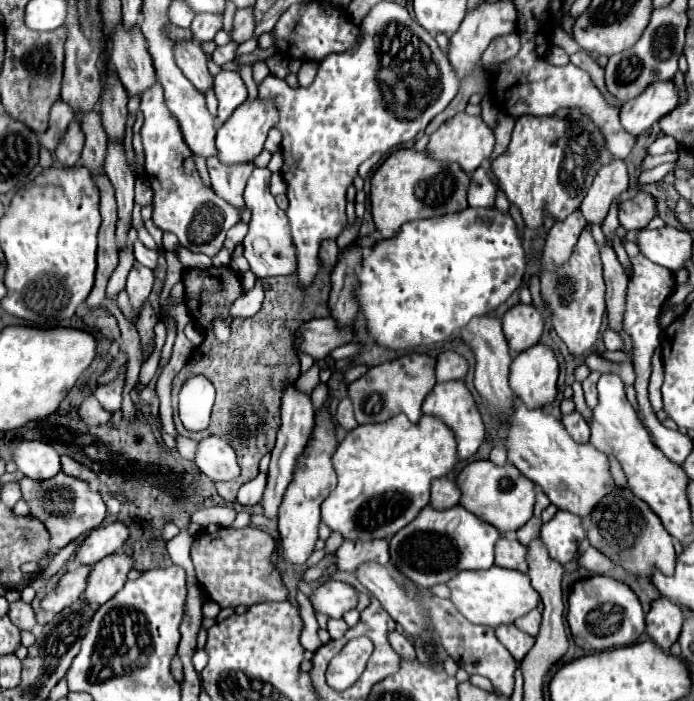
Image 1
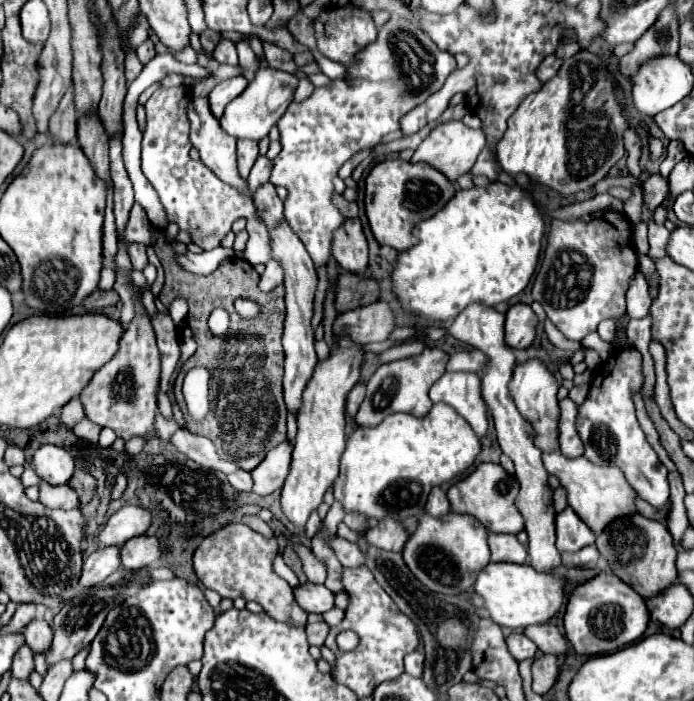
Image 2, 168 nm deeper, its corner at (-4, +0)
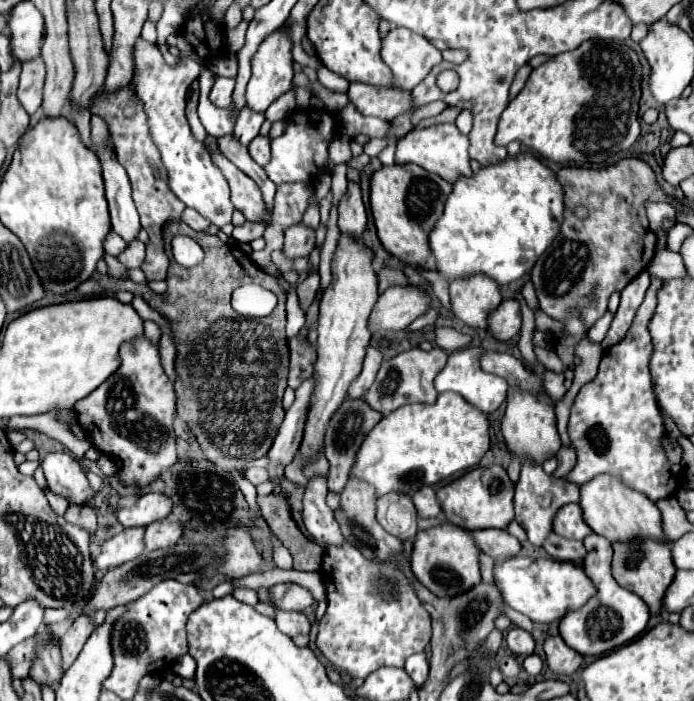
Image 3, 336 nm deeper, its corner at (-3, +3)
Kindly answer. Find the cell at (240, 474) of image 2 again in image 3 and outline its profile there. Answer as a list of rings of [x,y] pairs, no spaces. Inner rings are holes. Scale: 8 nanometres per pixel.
[[[251,467],[251,469],[247,469],[245,475],[253,485],[259,485],[259,483],[265,483],[265,481],[275,481],[275,477],[265,467]]]

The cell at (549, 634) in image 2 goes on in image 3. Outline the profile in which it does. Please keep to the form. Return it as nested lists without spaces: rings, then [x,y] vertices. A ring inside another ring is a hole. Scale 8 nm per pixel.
[[[547,637],[543,647],[545,661],[549,669],[557,675],[573,675],[583,663],[583,657],[577,651],[569,649],[561,637]]]

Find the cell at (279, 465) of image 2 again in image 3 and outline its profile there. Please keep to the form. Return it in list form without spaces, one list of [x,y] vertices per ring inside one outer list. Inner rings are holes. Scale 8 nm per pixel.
[[[309,377],[295,391],[295,401],[287,411],[269,451],[269,457],[273,459],[273,463],[269,465],[271,471],[277,463],[289,465],[293,455],[299,451],[299,437],[303,437],[303,417],[307,417],[307,405],[311,405],[311,385],[315,385],[315,381],[311,381]]]

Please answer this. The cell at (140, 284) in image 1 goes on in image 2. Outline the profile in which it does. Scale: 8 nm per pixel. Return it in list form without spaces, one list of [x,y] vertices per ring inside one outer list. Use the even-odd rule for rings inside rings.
[[[130,244],[130,260],[132,260],[132,268],[134,270],[144,270],[148,264],[148,256],[146,256],[146,246],[144,244]]]

